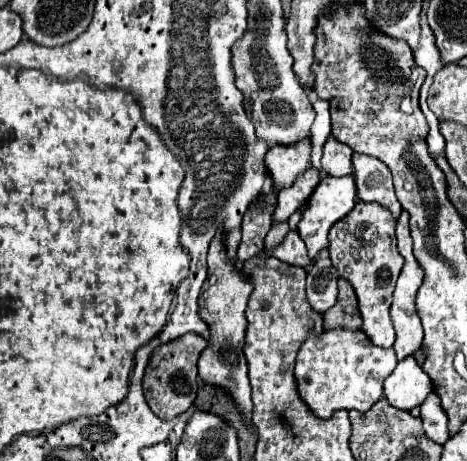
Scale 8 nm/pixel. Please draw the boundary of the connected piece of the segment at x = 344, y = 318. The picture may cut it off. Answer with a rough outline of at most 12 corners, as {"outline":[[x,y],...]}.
{"outline":[[340,278],[338,302],[324,312],[324,330],[358,330],[354,288]]}

